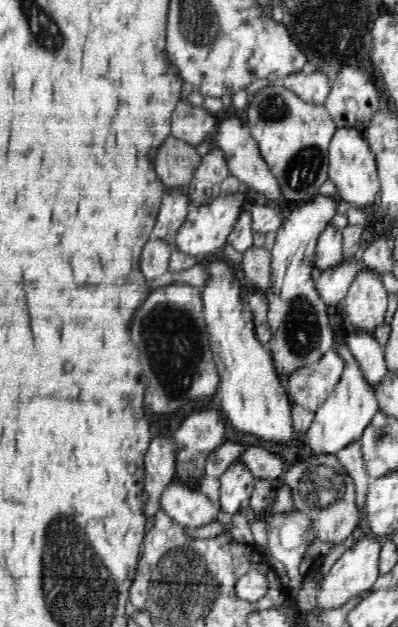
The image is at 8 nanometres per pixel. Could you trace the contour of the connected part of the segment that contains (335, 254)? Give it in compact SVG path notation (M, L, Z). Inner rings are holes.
M335 225L322 229L316 242L315 267L320 271L341 264L346 259L342 255L342 231Z

